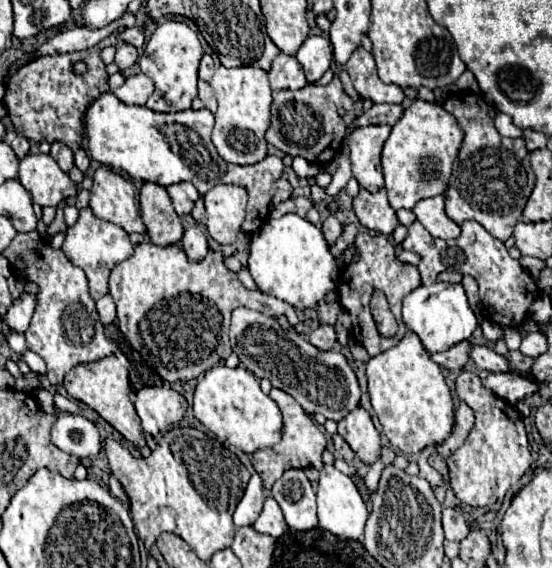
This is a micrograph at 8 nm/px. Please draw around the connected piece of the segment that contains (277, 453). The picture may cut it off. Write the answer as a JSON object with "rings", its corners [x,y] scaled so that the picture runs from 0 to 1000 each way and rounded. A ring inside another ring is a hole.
{"rings":[[[491,685],[487,699],[502,710],[502,717],[513,727],[513,762],[509,762],[505,780],[458,798],[458,822],[462,822],[462,829],[469,829],[476,836],[480,861],[491,861],[491,854],[527,822],[534,822],[534,826],[556,826],[556,822],[582,826],[582,819],[585,819],[582,798],[589,794],[589,783],[592,783],[589,766],[578,759],[578,752],[567,745],[567,738],[549,724],[549,717],[527,695],[520,695],[509,685]]]}

